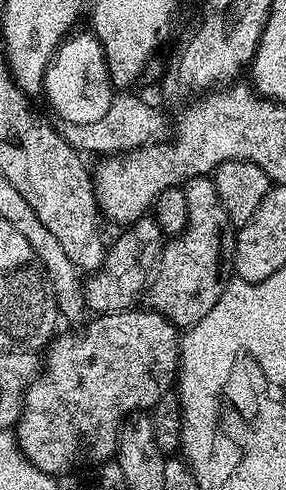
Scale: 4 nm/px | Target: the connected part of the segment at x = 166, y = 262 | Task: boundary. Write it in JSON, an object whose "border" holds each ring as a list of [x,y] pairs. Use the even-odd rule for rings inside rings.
{"border":[[[210,175],[193,176],[186,184],[182,185],[181,191],[187,207],[187,225],[182,232],[172,235],[164,243],[157,261],[157,267],[145,289],[145,300],[148,300],[150,311],[161,313],[169,323],[174,324],[180,330],[186,330],[191,325],[201,322],[213,306],[217,306],[217,298],[224,290],[224,285],[219,284],[219,247],[223,240],[219,237],[219,231],[223,224],[228,223],[225,210],[219,201],[217,186]]]}

